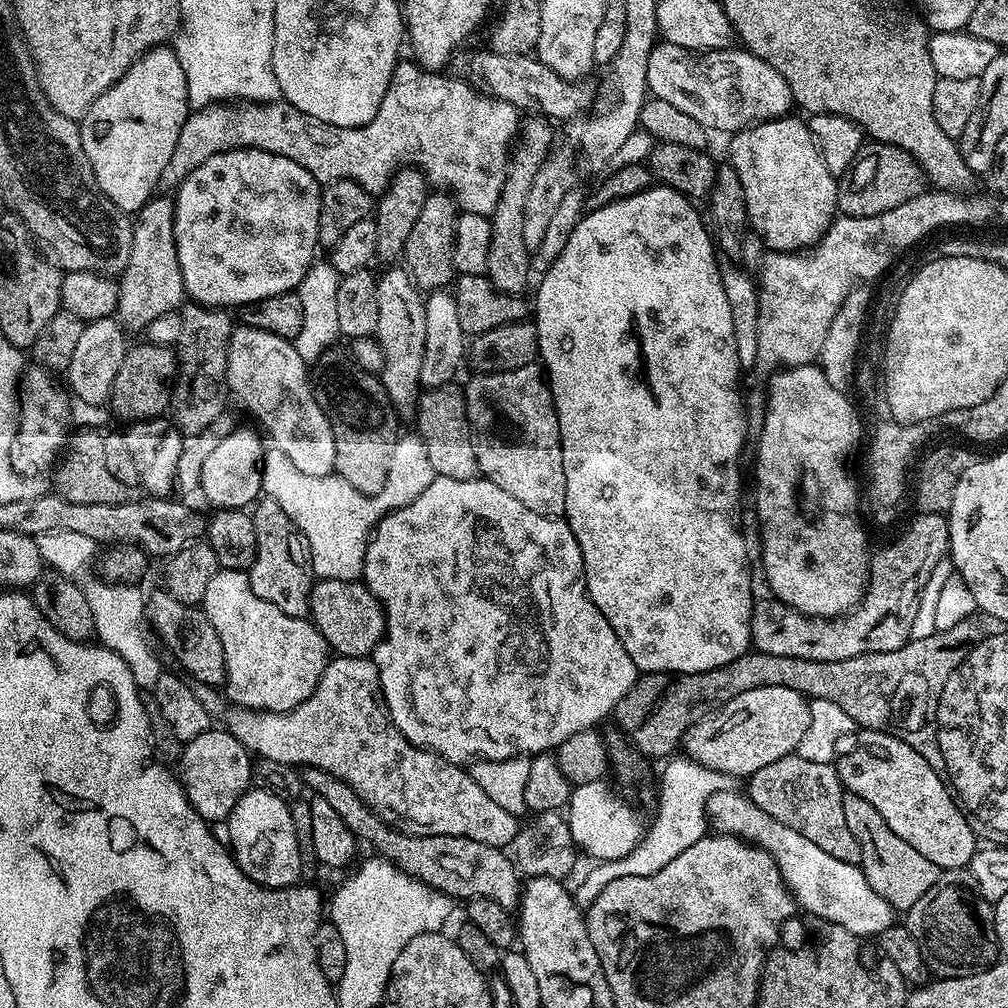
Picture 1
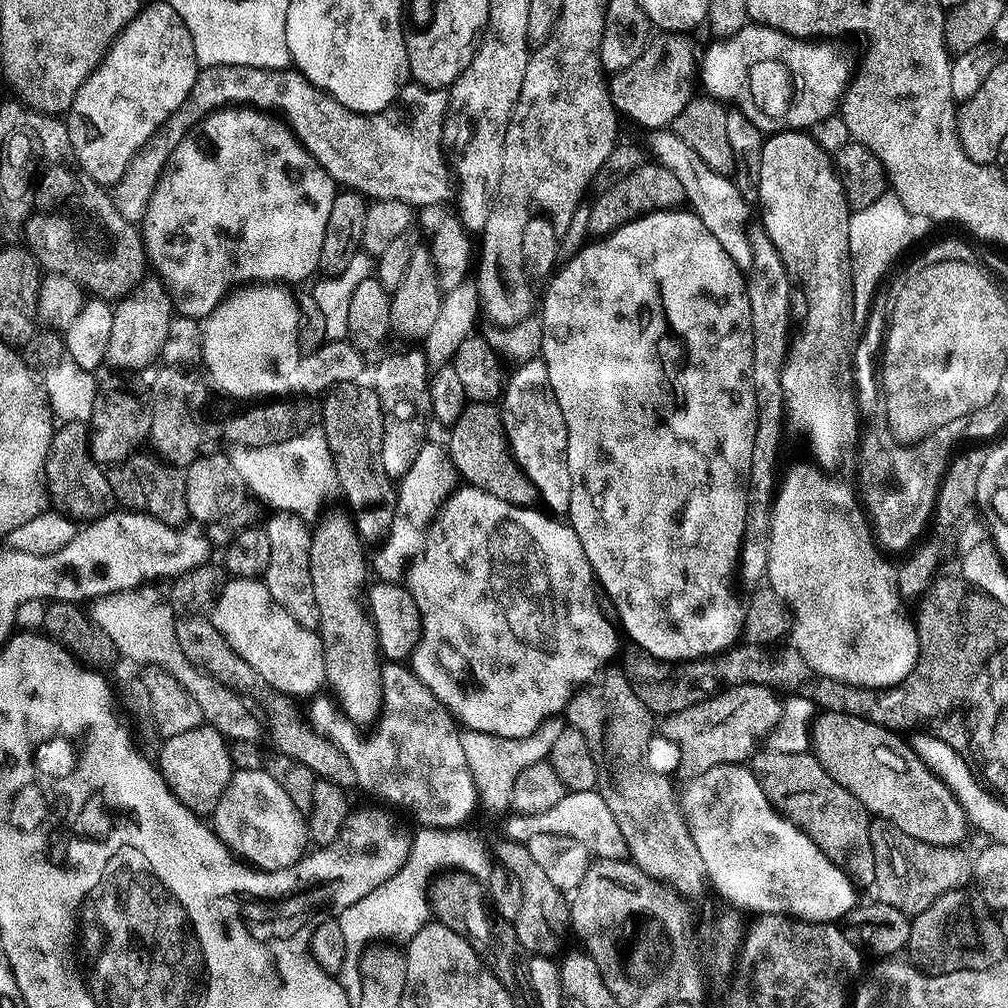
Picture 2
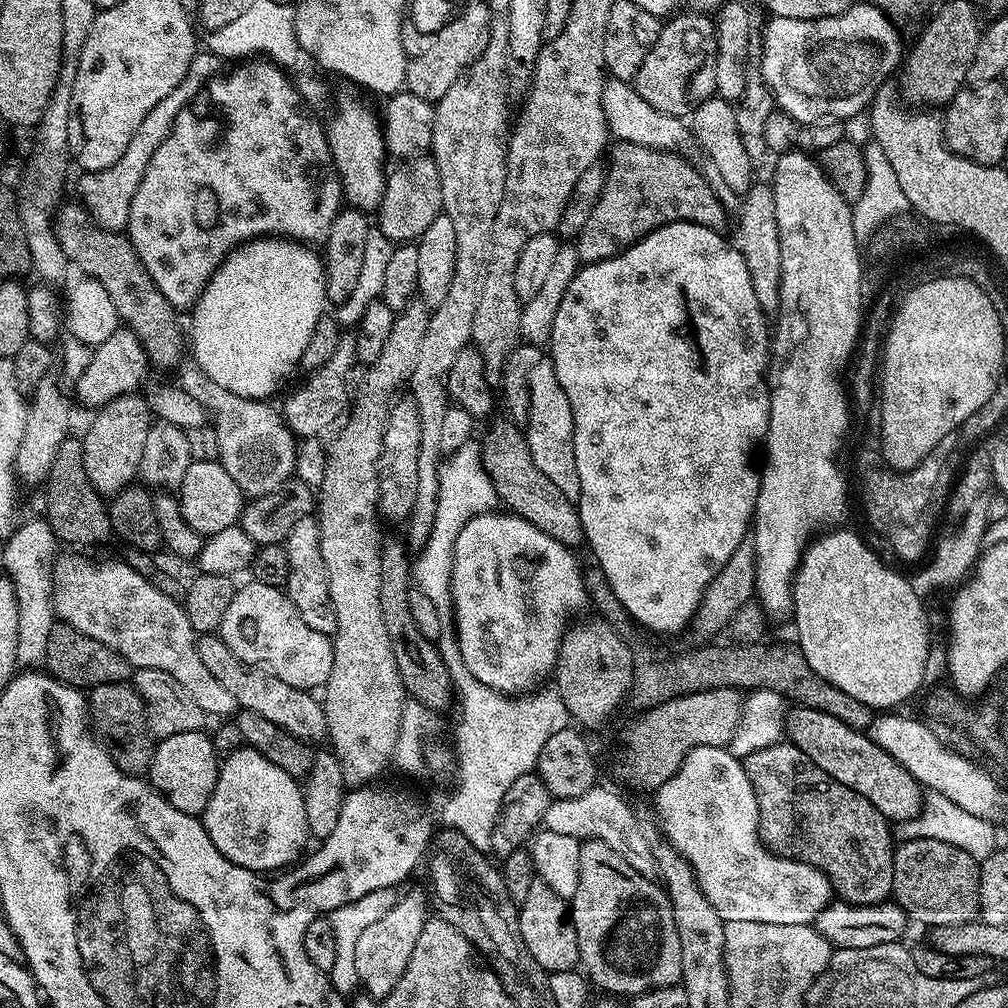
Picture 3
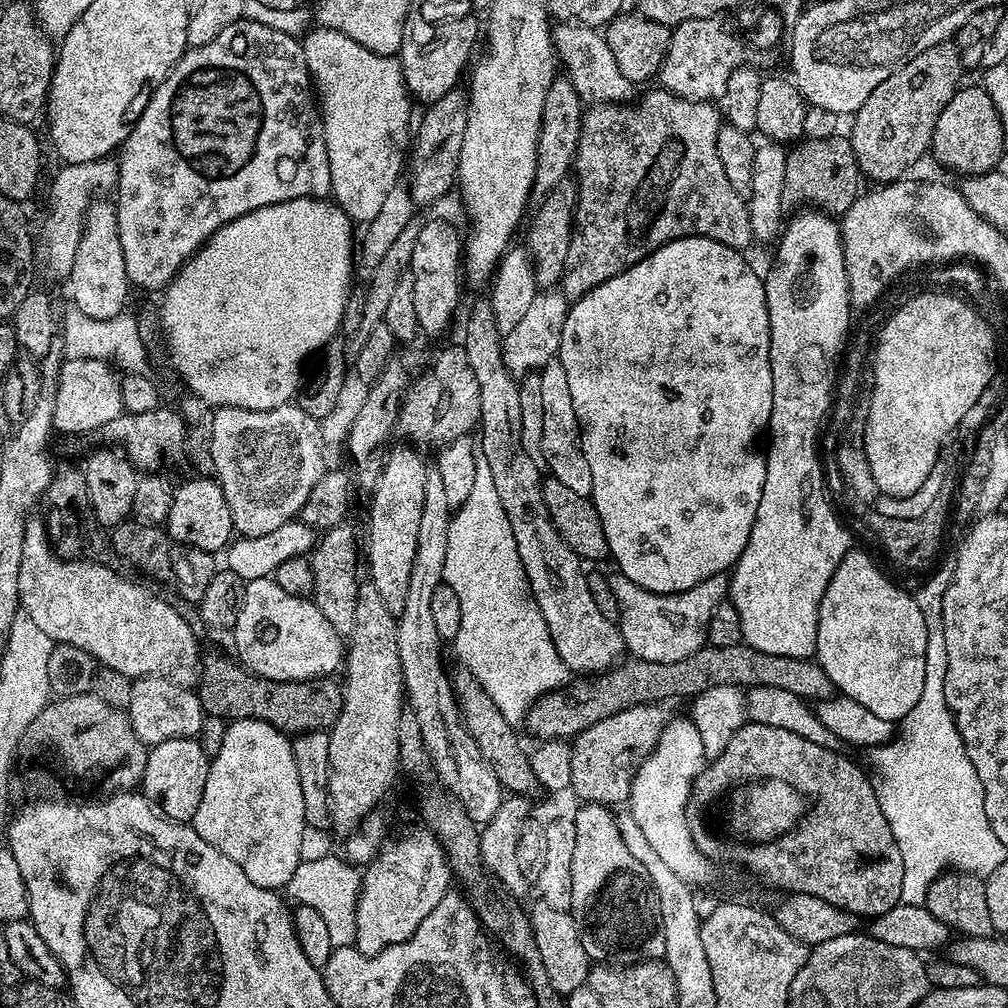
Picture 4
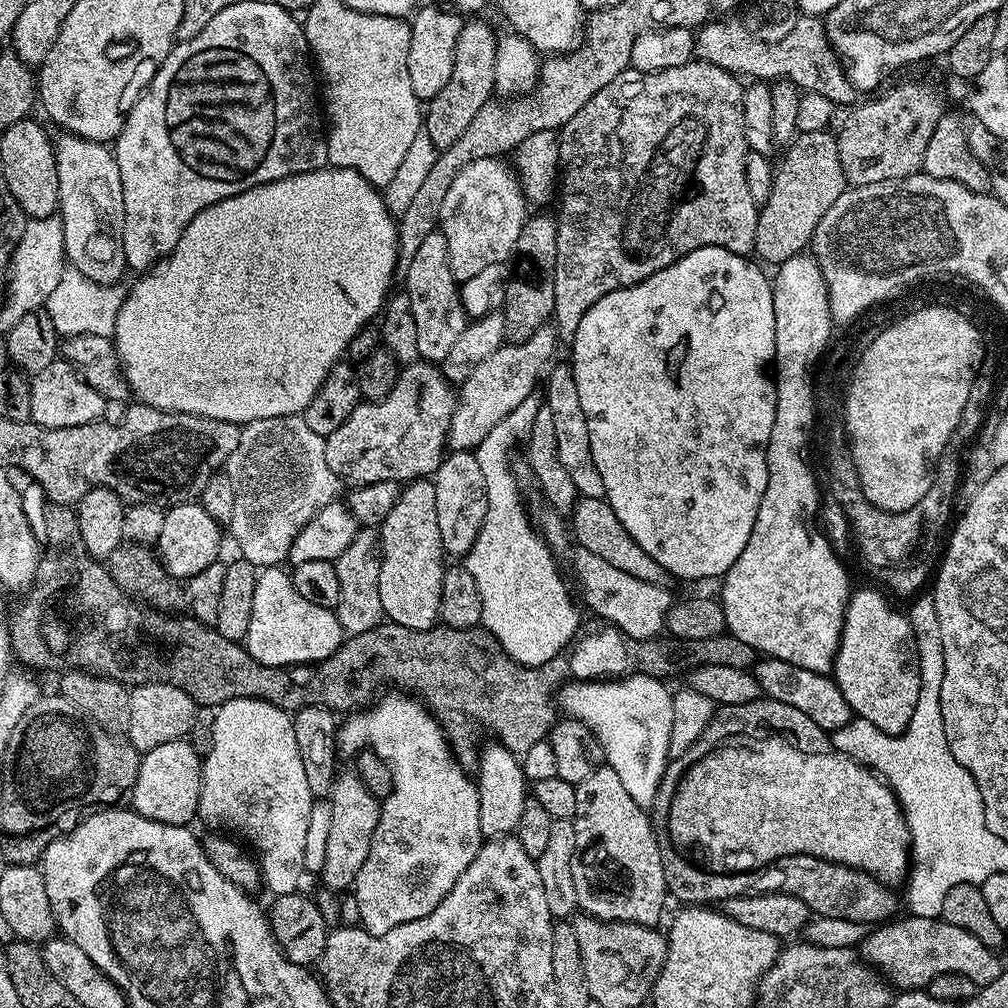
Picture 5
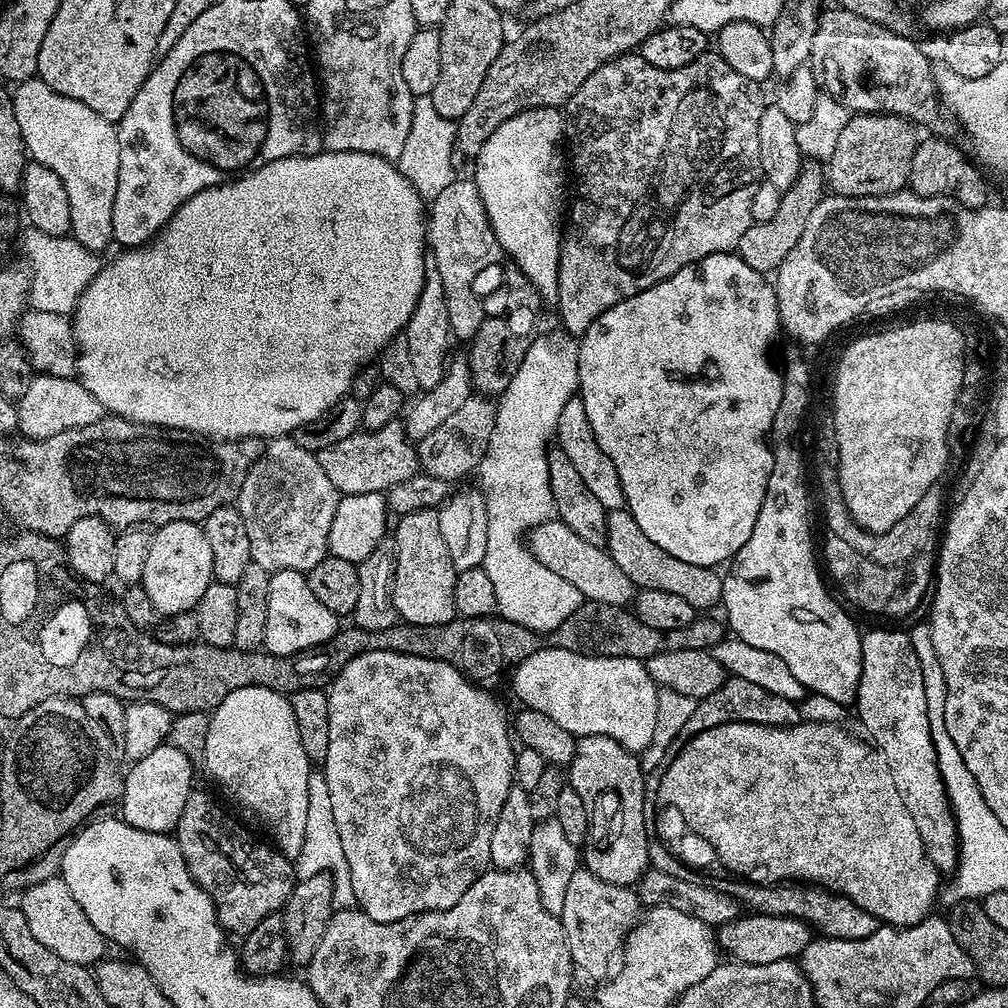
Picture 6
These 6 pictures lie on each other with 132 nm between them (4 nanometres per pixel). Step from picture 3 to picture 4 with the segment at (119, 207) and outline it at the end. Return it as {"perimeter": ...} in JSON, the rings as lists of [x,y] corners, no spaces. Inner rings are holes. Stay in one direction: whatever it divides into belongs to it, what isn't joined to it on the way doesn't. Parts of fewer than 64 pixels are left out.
{"perimeter":[[[105,158],[103,160],[91,160],[90,162],[78,162],[77,164],[64,164],[60,166],[60,169],[56,172],[56,177],[52,180],[52,186],[48,190],[48,213],[44,216],[44,225],[40,228],[40,236],[38,232],[38,240],[44,243],[44,260],[48,263],[48,268],[53,272],[54,275],[60,276],[60,278],[67,278],[70,274],[70,270],[74,266],[74,254],[78,254],[78,242],[82,238],[84,233],[84,215],[88,212],[88,205],[93,203],[94,196],[92,196],[92,191],[95,190],[96,184],[108,184],[108,186],[115,185],[116,178],[118,175],[118,164],[115,159]]]}

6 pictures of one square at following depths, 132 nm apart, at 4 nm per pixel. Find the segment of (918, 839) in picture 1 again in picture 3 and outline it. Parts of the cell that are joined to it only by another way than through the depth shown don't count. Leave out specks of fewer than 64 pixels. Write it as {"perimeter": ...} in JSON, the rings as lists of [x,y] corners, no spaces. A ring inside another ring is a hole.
{"perimeter":[[[796,706],[787,713],[786,736],[795,748],[810,758],[810,762],[814,762],[814,766],[818,766],[818,770],[862,794],[862,798],[869,800],[888,821],[907,822],[919,816],[926,799],[921,784],[897,760],[886,754],[882,746],[875,744],[867,731],[846,726],[846,722],[822,710]]]}

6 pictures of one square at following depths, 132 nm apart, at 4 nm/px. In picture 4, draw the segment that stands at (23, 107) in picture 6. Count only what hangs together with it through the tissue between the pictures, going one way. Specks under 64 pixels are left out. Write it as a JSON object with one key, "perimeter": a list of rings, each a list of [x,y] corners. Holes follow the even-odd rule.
{"perimeter":[[[93,202],[88,205],[88,212],[84,215],[84,233],[78,242],[78,254],[74,254],[74,266],[66,284],[72,291],[71,303],[82,310],[82,314],[90,314],[90,318],[105,320],[125,311],[130,285],[122,242],[118,238],[115,203]]]}

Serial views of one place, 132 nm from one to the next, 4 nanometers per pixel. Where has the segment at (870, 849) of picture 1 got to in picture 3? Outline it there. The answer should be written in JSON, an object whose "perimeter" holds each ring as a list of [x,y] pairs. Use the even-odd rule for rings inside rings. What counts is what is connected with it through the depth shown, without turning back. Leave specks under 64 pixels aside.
{"perimeter":[[[904,838],[895,845],[892,896],[909,921],[938,926],[971,924],[977,919],[980,866],[966,850],[938,838]]]}

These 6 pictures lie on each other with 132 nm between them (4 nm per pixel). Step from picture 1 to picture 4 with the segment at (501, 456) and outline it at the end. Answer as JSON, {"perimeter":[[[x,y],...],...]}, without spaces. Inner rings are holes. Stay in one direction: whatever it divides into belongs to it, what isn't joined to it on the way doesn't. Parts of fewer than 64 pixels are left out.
{"perimeter":[[[559,358],[542,365],[538,371],[538,382],[542,386],[542,454],[543,467],[550,471],[551,479],[563,482],[567,488],[586,497],[591,497],[590,465],[586,463],[580,448],[580,423],[574,414],[574,402],[570,402],[570,385],[566,369]]]}

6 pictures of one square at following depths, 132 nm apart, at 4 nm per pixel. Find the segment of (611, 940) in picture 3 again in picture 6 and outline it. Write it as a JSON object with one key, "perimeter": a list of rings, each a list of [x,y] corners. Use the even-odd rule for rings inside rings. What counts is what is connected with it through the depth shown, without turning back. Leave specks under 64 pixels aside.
{"perimeter":[[[581,736],[572,763],[567,765],[566,776],[586,806],[588,837],[582,845],[583,867],[602,878],[602,882],[635,885],[650,868],[646,818],[642,814],[646,773],[640,769],[639,759],[609,736]]]}

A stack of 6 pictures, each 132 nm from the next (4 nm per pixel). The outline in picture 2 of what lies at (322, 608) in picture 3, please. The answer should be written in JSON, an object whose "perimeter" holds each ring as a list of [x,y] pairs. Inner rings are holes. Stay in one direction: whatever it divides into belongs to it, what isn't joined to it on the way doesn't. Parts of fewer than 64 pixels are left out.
{"perimeter":[[[276,510],[273,513],[273,516],[266,521],[270,538],[270,566],[266,566],[262,577],[264,585],[270,590],[278,606],[294,614],[294,622],[302,622],[302,626],[313,630],[319,629],[320,611],[318,602],[314,602],[314,582],[310,578],[313,529],[309,521],[292,512]]]}

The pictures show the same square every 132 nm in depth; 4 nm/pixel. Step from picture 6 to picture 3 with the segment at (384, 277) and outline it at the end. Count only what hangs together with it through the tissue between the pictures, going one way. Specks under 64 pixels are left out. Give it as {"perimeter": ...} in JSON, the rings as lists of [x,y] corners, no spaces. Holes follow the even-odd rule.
{"perimeter":[[[257,238],[247,240],[244,244],[239,244],[229,256],[227,256],[218,266],[216,273],[210,278],[210,282],[202,290],[202,294],[196,299],[195,304],[190,309],[192,315],[192,336],[190,332],[190,354],[218,386],[230,390],[234,394],[246,397],[247,400],[261,400],[268,398],[268,395],[291,374],[297,371],[302,350],[306,350],[306,345],[310,342],[310,334],[314,334],[314,326],[325,316],[326,308],[324,304],[329,303],[328,295],[324,289],[324,261],[321,253],[315,247],[309,246],[298,240],[287,238]]]}

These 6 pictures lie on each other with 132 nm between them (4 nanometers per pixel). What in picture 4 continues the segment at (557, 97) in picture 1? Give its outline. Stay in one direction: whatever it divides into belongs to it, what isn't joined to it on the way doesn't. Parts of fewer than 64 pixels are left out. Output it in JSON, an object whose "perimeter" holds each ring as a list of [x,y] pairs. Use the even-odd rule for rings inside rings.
{"perimeter":[[[744,6],[731,13],[710,18],[694,18],[690,22],[682,22],[672,28],[670,46],[658,73],[659,83],[669,92],[678,94],[687,100],[708,100],[709,98],[723,97],[724,87],[730,74],[742,66],[762,65],[761,63],[767,54],[777,46],[783,30],[785,33],[786,26],[778,11],[765,6],[752,9]]]}

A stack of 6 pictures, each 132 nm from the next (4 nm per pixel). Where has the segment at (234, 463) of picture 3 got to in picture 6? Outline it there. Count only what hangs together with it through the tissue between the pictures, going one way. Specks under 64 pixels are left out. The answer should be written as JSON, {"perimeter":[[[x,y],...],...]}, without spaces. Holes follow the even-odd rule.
{"perimeter":[[[291,435],[269,439],[264,446],[264,455],[258,458],[258,462],[254,462],[254,466],[250,466],[242,482],[242,493],[244,497],[238,507],[246,522],[246,534],[250,534],[253,564],[262,566],[270,574],[282,570],[306,574],[329,555],[330,522],[334,522],[334,510],[338,510],[341,493],[336,491],[334,482],[326,478],[326,470],[322,470],[317,453],[298,446]]]}

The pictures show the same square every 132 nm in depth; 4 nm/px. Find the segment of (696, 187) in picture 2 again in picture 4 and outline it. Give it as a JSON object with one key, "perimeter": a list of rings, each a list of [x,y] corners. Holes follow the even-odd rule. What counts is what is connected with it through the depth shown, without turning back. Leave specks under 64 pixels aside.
{"perimeter":[[[560,22],[553,27],[552,43],[559,63],[566,71],[567,79],[572,81],[574,90],[585,105],[623,104],[633,99],[634,85],[618,70],[618,62],[614,62],[614,54],[610,54],[610,46],[597,29],[587,24]]]}

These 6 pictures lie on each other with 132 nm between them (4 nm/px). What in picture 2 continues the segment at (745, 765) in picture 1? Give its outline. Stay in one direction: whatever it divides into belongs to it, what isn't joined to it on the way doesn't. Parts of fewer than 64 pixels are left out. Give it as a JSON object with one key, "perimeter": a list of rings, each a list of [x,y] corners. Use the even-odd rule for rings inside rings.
{"perimeter":[[[743,684],[726,688],[707,700],[698,702],[681,712],[671,712],[669,716],[663,717],[664,736],[668,740],[676,743],[676,748],[680,751],[680,772],[684,778],[700,776],[706,770],[714,766],[723,764],[744,764],[751,761],[757,751],[756,743],[763,741],[768,733],[775,728],[780,720],[780,715],[784,709],[781,697],[770,688],[754,686],[753,684]]]}

